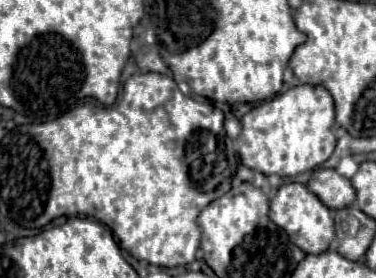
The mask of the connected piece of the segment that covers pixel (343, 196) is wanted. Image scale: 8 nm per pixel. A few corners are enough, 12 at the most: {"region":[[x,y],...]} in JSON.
{"region":[[317,168],[307,188],[331,210],[355,202],[355,190],[335,170]]}

